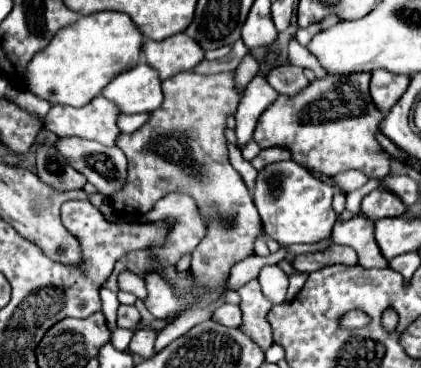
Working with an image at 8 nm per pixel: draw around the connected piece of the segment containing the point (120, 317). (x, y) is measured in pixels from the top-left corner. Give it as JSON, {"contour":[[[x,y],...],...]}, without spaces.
{"contour":[[[119,305],[117,309],[117,325],[121,329],[135,329],[141,323],[141,315],[133,305]]]}

